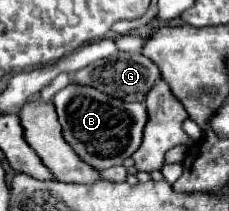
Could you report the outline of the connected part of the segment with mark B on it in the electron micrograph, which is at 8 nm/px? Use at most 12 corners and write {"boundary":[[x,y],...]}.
{"boundary":[[94,88],[52,102],[64,140],[96,170],[142,144],[144,102]]}

